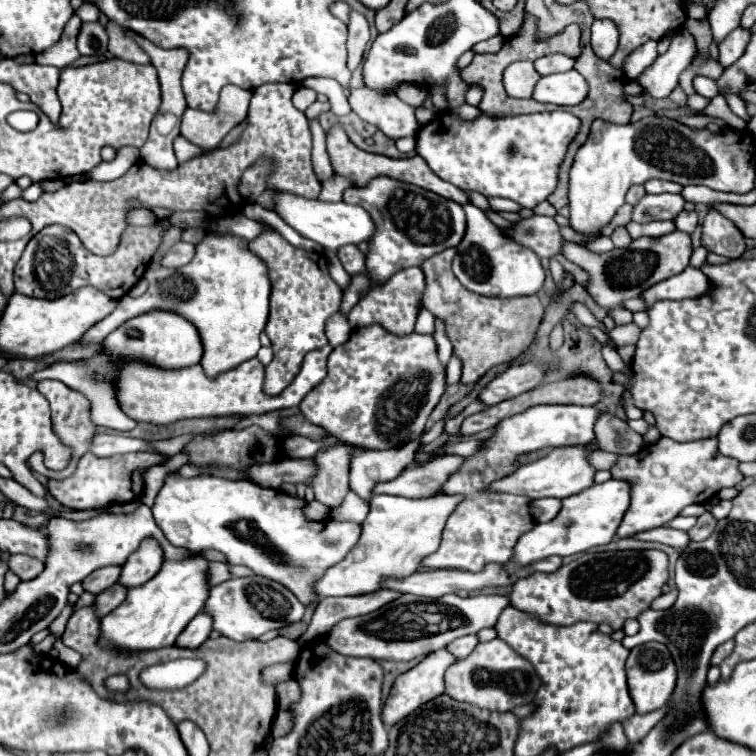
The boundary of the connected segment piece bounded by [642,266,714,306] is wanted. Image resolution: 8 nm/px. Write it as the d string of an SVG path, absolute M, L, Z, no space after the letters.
M688 266L680 274L658 282L656 286L648 288L642 296L646 304L652 306L656 300L684 300L684 298L698 298L708 294L714 288L710 278L706 278L698 268Z

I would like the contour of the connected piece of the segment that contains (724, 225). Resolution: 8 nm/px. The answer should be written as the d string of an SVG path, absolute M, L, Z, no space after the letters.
M708 208L702 224L702 246L726 258L740 258L746 250L746 238L736 230L734 222L728 222L718 210Z

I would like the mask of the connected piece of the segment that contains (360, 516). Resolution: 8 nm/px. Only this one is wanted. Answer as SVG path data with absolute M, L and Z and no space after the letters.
M350 492L344 498L342 506L338 506L336 510L330 512L330 518L336 518L336 520L342 520L342 522L356 522L356 524L360 524L366 518L368 510L370 510L368 502L358 498L354 492Z

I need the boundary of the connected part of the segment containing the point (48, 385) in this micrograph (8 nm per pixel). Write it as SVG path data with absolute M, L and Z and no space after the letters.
M42 380L38 382L38 392L50 402L50 408L52 408L52 426L54 426L54 434L64 442L64 446L72 448L72 458L68 462L68 466L64 470L48 470L44 466L44 454L36 452L32 458L30 458L30 468L44 474L48 479L61 480L68 478L74 474L76 470L76 462L78 458L82 458L82 454L88 452L88 444L90 440L94 438L96 434L96 426L90 422L90 402L80 394L80 392L74 392L70 390L66 384L58 382L58 380Z

